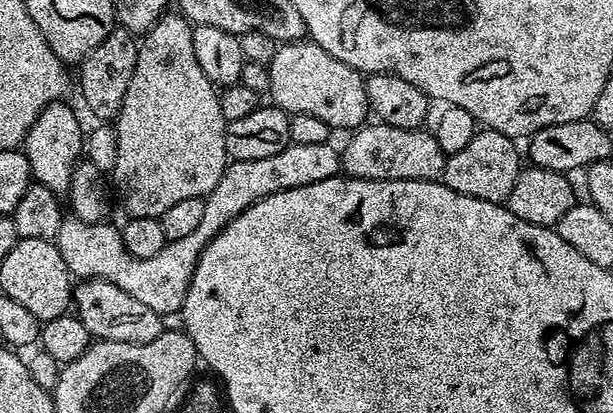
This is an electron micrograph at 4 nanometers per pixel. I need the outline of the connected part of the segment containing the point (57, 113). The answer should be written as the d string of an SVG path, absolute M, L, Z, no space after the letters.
M57 100L47 105L41 115L37 115L33 127L29 127L21 146L21 152L29 159L32 178L60 195L68 192L71 173L80 162L81 150L85 145L85 128L79 122L78 115L63 104L62 100Z

